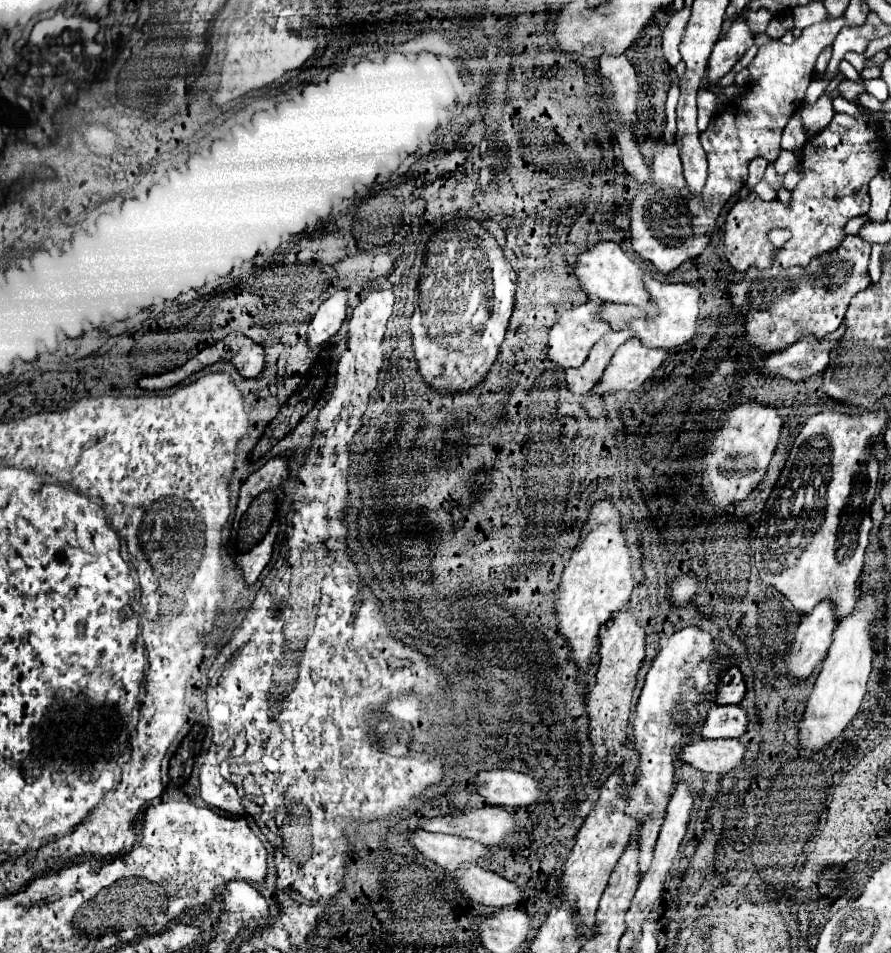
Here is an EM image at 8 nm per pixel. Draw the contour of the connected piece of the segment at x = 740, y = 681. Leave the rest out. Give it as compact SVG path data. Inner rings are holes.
M730 666L728 670L724 670L720 674L718 692L716 692L714 702L722 704L722 706L724 704L738 704L744 698L744 692L746 692L746 684L744 684L744 678L742 678L738 666Z

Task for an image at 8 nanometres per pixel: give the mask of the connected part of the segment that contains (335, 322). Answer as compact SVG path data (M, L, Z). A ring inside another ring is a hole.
M336 290L314 314L308 334L306 334L306 344L308 348L316 348L318 344L326 342L332 338L342 322L346 320L346 290Z

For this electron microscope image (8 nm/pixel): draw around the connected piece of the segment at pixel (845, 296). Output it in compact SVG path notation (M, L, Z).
M846 236L834 254L822 254L822 258L814 258L810 266L782 268L778 262L774 262L770 270L746 270L728 288L732 312L746 320L742 334L744 346L772 354L790 348L794 342L806 336L820 340L832 334L842 324L850 298L870 286L870 248L872 244L864 242L862 238Z

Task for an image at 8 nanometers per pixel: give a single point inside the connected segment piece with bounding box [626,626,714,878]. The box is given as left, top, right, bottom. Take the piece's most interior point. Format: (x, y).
(648, 799)

